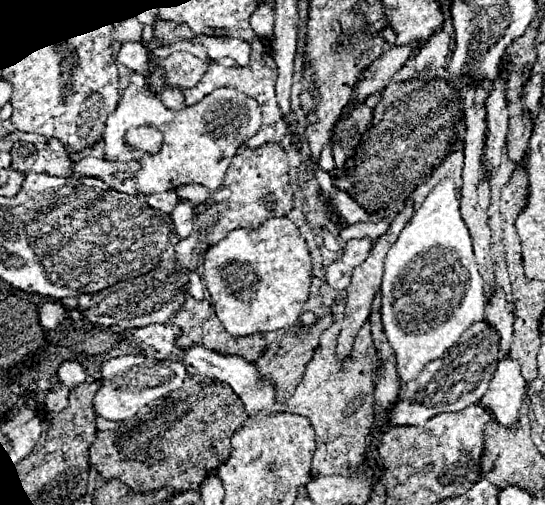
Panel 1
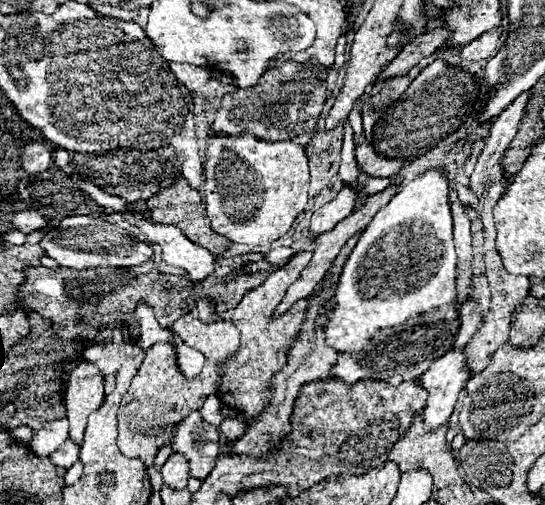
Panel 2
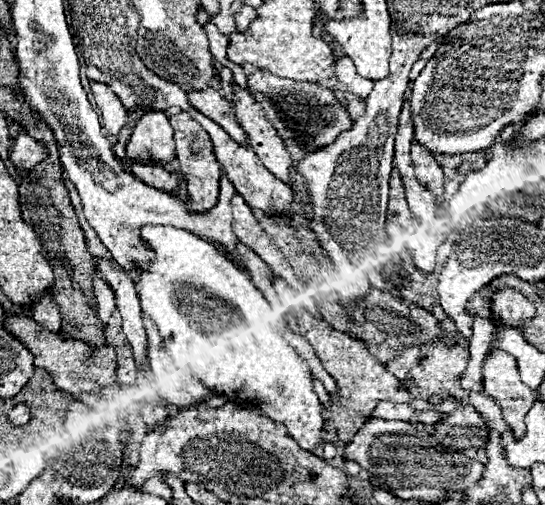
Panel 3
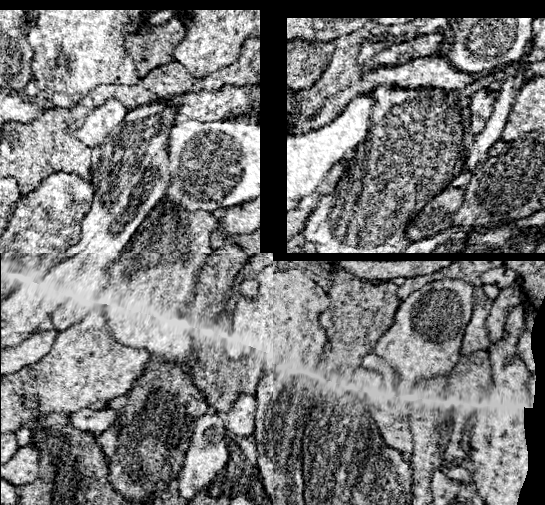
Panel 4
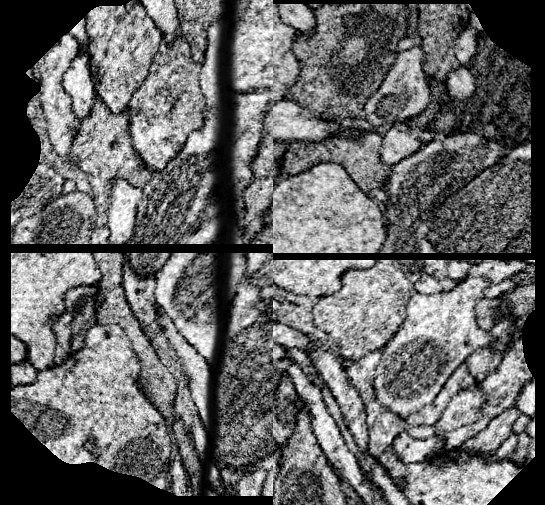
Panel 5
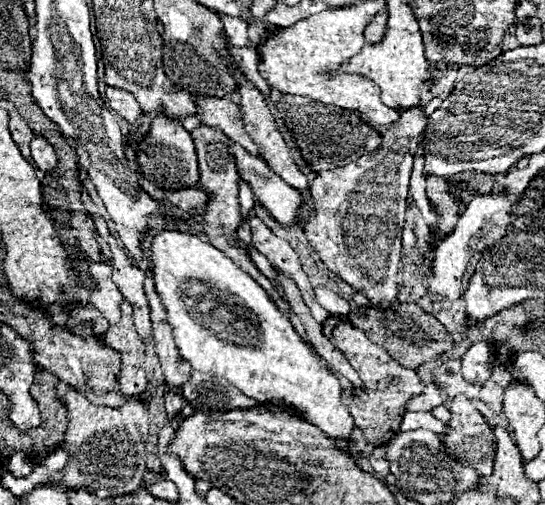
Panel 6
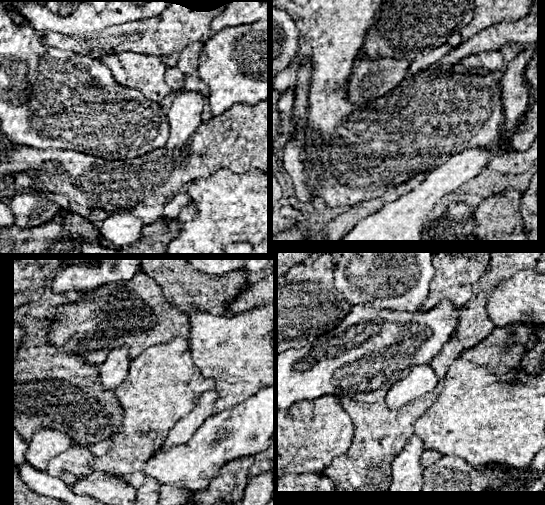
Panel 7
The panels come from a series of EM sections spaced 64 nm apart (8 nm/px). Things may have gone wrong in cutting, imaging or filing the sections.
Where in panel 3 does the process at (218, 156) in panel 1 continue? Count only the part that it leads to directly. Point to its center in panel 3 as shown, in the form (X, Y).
(367, 41)

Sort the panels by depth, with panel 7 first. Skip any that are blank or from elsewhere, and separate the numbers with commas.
7, 4, 5, 1, 2, 6, 3

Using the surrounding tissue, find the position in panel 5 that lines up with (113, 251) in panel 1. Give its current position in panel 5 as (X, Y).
(486, 209)

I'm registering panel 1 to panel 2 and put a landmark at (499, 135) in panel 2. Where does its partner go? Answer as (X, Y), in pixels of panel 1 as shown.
(491, 143)

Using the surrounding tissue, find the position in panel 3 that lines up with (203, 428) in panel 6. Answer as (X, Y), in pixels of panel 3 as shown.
(180, 423)

